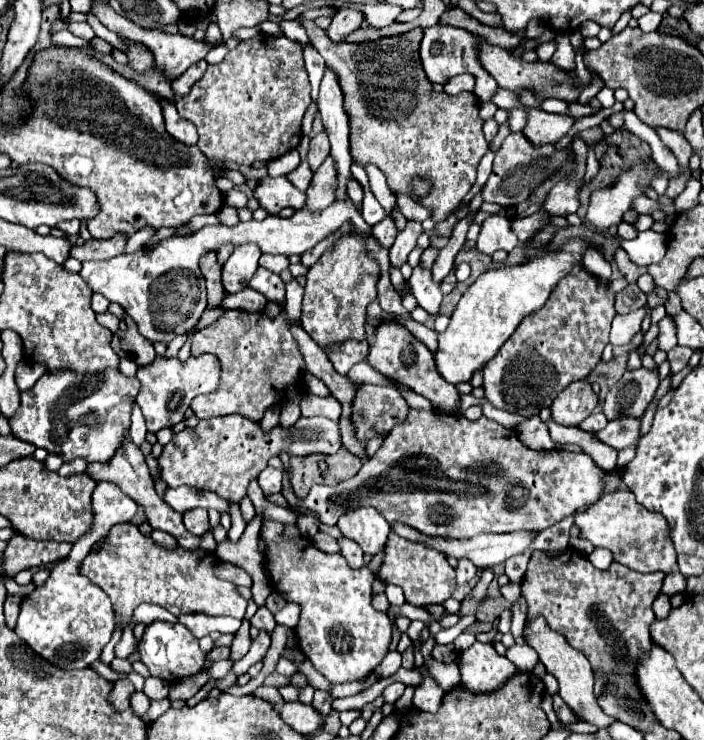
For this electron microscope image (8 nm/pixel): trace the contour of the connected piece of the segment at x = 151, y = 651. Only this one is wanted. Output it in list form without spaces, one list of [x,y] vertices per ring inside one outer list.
[[[163,621],[151,623],[141,637],[139,655],[141,655],[141,661],[147,665],[147,669],[151,671],[153,677],[159,677],[163,681],[171,679],[171,683],[177,679],[199,673],[203,669],[203,663],[205,663],[205,653],[199,649],[199,641],[181,623],[175,623],[175,625],[163,623]]]

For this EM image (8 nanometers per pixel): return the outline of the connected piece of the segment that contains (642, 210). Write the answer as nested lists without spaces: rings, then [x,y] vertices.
[[[640,196],[633,201],[632,207],[638,214],[650,215],[658,208],[658,202],[646,196]]]

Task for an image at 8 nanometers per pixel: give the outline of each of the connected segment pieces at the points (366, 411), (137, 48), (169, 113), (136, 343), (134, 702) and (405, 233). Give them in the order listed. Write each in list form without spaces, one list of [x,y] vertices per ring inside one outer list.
[[[381,387],[373,393],[357,393],[351,421],[359,441],[367,443],[375,435],[387,435],[391,427],[405,421],[409,405],[397,389]]]
[[[123,39],[129,47],[127,51],[127,57],[129,57],[129,65],[135,69],[135,71],[145,71],[145,69],[153,69],[153,53],[141,45],[141,43],[133,43],[133,41],[127,41]]]
[[[161,101],[161,107],[163,107],[163,117],[165,117],[167,133],[171,137],[175,137],[177,141],[181,141],[181,143],[197,145],[197,129],[195,129],[195,125],[185,121],[183,117],[179,117],[179,113],[175,109],[175,103]]]
[[[125,315],[123,321],[127,323],[127,329],[113,333],[111,347],[115,349],[115,353],[121,359],[131,359],[137,365],[149,365],[155,359],[153,343],[147,341],[143,335],[139,335],[139,331],[129,315]]]
[[[137,691],[137,693],[133,693],[133,699],[131,699],[131,707],[133,707],[133,711],[139,715],[139,717],[143,717],[145,715],[145,711],[149,709],[149,699],[147,699],[147,695],[145,693],[141,693],[141,691]]]
[[[409,219],[407,225],[405,225],[405,229],[399,231],[393,247],[389,249],[389,257],[391,257],[391,265],[393,265],[393,267],[401,267],[401,265],[407,261],[409,253],[411,253],[413,247],[417,245],[417,239],[419,239],[421,233],[423,233],[421,223]]]

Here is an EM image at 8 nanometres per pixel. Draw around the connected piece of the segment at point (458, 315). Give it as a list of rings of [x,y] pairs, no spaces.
[[[573,239],[561,251],[549,251],[543,257],[537,257],[525,265],[501,267],[485,271],[461,297],[457,309],[451,315],[449,327],[439,333],[439,345],[435,353],[437,371],[451,385],[465,383],[491,361],[501,345],[513,335],[521,319],[535,309],[543,307],[555,283],[565,277],[573,265],[581,263],[589,241]]]

